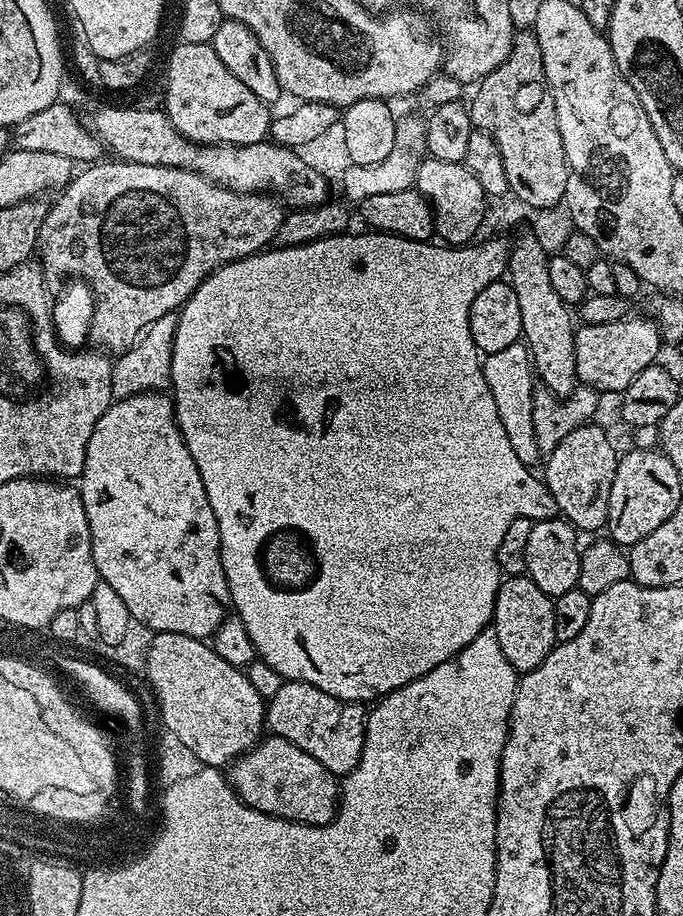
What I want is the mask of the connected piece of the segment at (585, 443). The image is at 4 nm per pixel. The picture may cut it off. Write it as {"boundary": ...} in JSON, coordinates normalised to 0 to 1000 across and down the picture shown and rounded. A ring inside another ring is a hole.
{"boundary":[[[862,461],[836,469],[835,474],[830,474],[823,483],[817,483],[817,487],[795,503],[798,507],[794,523],[805,539],[811,539],[816,560],[851,582],[873,581],[877,576],[880,580],[890,571],[893,531],[899,531],[903,501],[905,492],[902,493],[900,487],[890,481],[889,474],[873,464],[873,461]]]}

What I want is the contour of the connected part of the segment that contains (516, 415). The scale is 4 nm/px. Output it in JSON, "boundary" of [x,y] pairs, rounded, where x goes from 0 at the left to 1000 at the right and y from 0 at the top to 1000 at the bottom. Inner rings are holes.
{"boundary":[[[757,373],[741,378],[741,382],[716,384],[707,390],[706,396],[712,421],[717,421],[717,430],[723,430],[723,444],[729,447],[729,456],[741,469],[741,478],[747,478],[747,488],[767,507],[783,508],[783,502],[789,503],[794,497],[782,472],[782,403],[779,391],[773,388],[773,377]]]}

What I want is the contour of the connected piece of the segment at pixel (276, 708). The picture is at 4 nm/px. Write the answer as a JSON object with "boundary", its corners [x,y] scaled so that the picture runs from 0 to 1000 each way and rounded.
{"boundary":[[[416,742],[404,757],[389,764],[389,790],[397,802],[410,803],[419,810],[448,819],[454,828],[471,832],[477,841],[493,849],[502,849],[524,836],[536,806],[539,783],[531,767],[496,764],[466,749],[441,742]]]}

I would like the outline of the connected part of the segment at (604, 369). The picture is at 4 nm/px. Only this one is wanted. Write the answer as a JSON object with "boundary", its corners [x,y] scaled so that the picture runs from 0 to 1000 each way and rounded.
{"boundary":[[[921,343],[912,349],[892,354],[849,354],[840,369],[843,413],[851,420],[871,424],[878,430],[912,430],[928,413],[962,394],[971,370],[959,350],[950,346],[928,347]]]}

